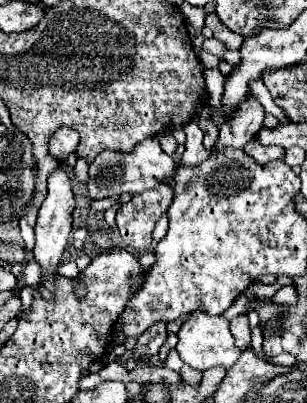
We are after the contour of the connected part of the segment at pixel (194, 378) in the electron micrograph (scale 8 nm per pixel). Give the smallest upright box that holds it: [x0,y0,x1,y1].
[180,365,202,385]

